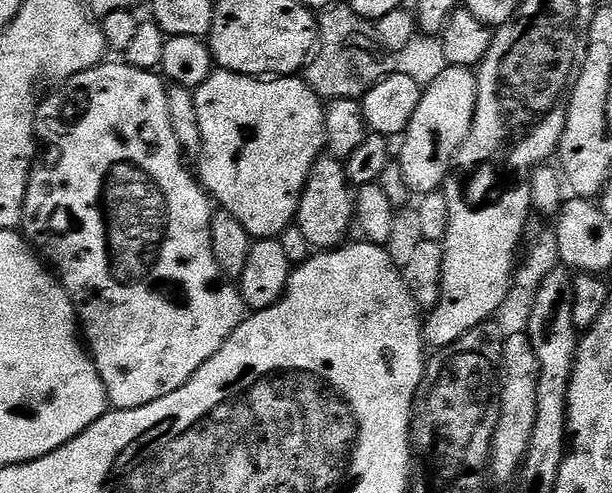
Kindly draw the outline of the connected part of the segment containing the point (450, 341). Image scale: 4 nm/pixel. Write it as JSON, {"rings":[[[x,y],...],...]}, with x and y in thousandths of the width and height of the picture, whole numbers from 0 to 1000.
{"rings":[[[856,385],[814,398],[791,434],[732,438],[732,475],[722,495],[725,548],[719,613],[714,625],[701,627],[699,647],[690,659],[690,686],[704,708],[735,706],[758,677],[812,643],[842,574],[846,493],[859,471],[864,438],[869,438],[866,389]]]}

